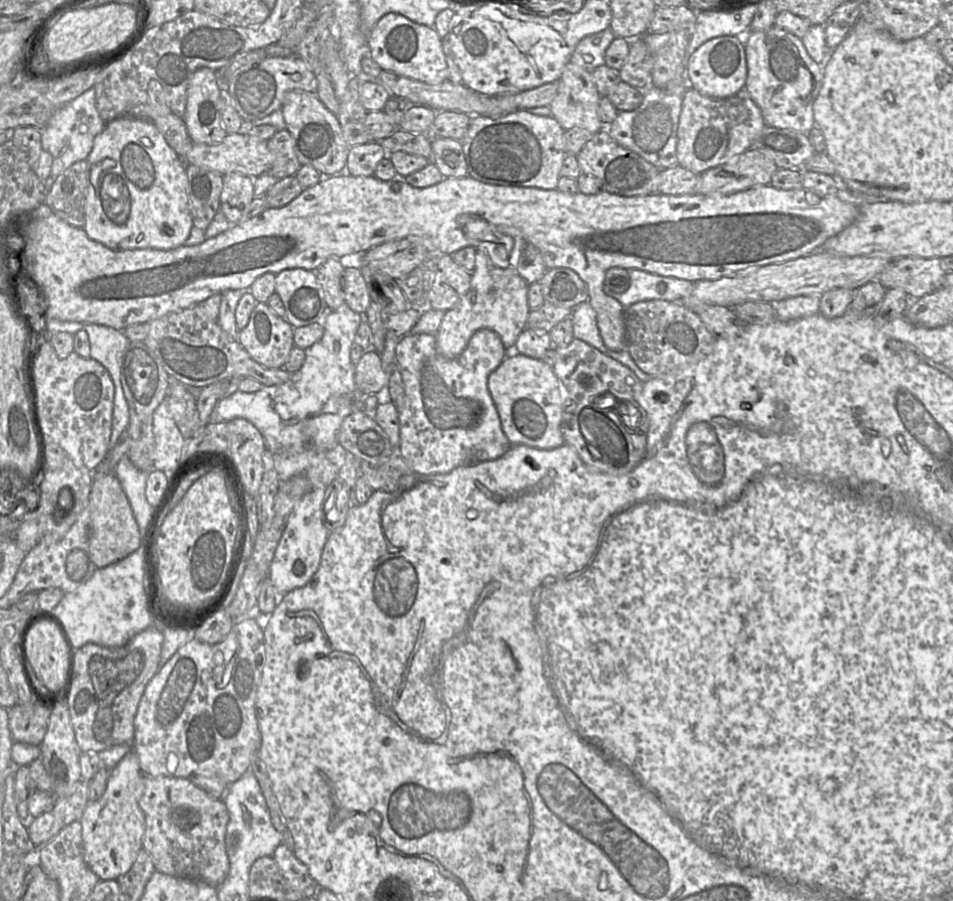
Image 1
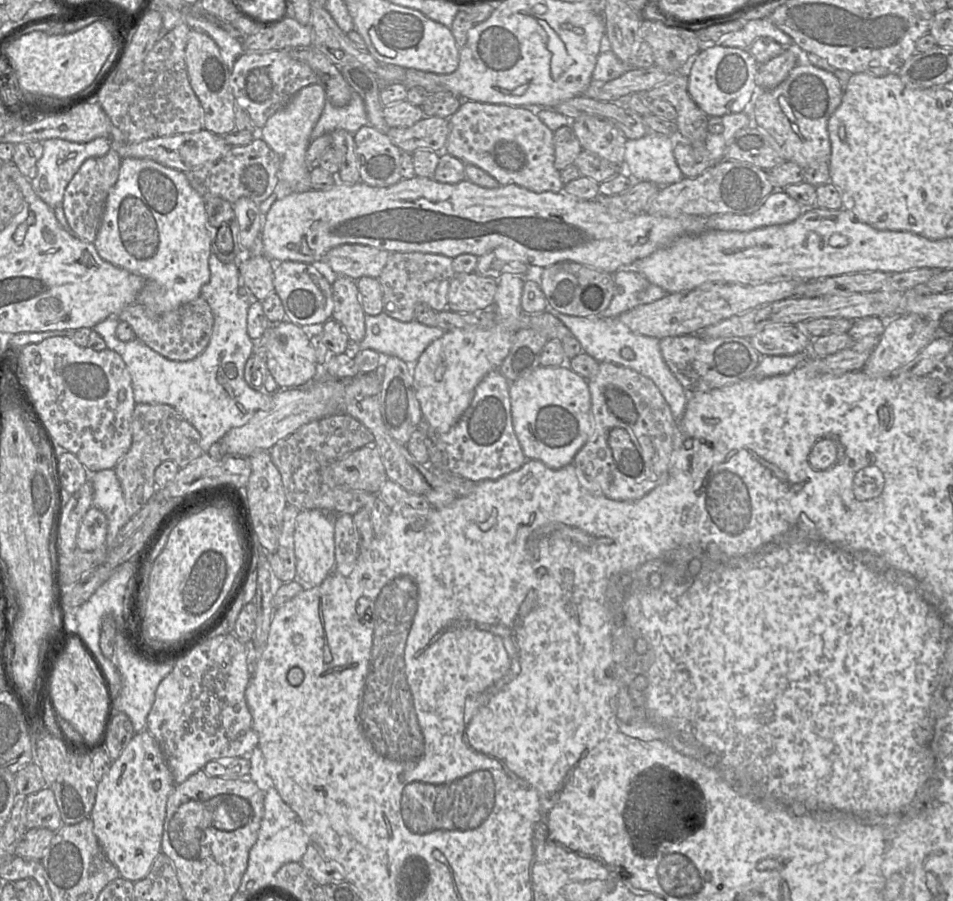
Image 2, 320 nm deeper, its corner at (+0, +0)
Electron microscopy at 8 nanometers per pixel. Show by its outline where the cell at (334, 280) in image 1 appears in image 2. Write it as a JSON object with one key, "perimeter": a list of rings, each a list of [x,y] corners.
{"perimeter":[[[337,276],[332,283],[332,292],[334,300],[332,319],[341,324],[351,344],[361,342],[366,334],[366,314],[356,281],[346,276]]]}

